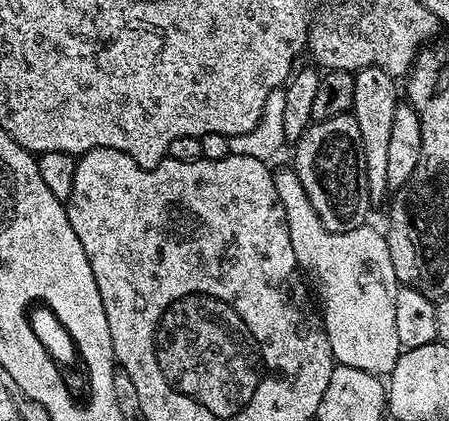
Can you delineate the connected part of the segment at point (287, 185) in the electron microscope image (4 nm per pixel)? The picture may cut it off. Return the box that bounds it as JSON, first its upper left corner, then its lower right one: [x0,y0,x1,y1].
[274,169,403,377]

